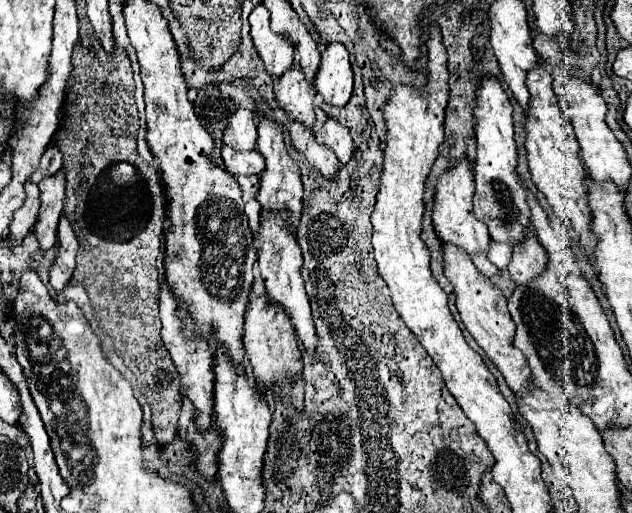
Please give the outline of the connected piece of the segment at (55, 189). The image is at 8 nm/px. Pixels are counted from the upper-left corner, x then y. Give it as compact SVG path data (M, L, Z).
M59 171L53 177L41 181L41 209L35 221L35 237L41 249L51 249L57 243L57 223L65 201L65 175Z

